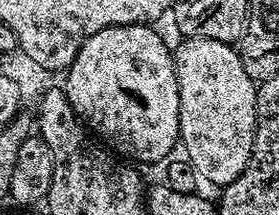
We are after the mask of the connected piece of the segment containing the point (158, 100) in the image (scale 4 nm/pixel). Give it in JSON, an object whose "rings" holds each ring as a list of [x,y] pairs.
{"rings":[[[127,24],[98,30],[98,34],[89,38],[78,50],[74,62],[66,70],[68,81],[62,84],[74,110],[93,133],[101,132],[117,153],[125,152],[144,164],[152,164],[155,160],[167,161],[173,155],[172,147],[177,147],[180,139],[176,62],[170,44],[168,48],[167,42],[154,29],[146,24]]]}

